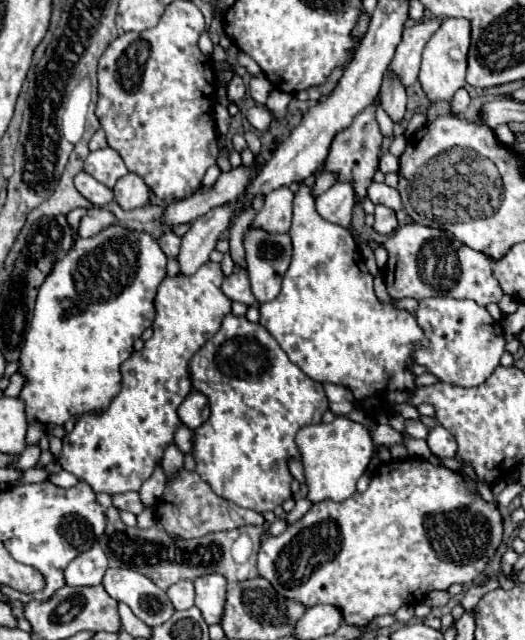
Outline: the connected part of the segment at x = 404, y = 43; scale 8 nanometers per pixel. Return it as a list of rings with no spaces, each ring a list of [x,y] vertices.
[[[433,18],[433,20],[425,20],[423,24],[405,28],[403,40],[399,42],[395,58],[389,64],[389,72],[403,84],[403,88],[409,88],[417,82],[421,52],[441,22],[443,18]]]

